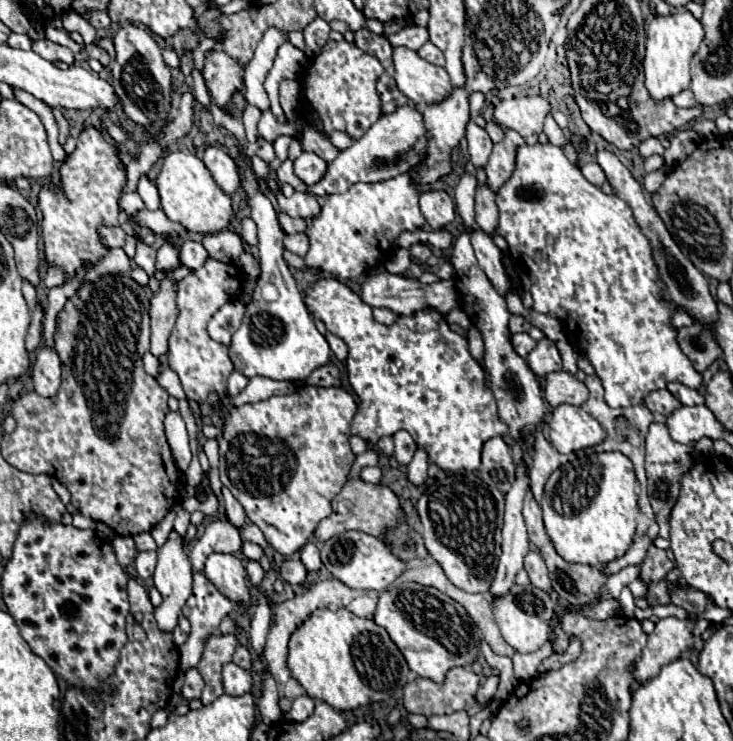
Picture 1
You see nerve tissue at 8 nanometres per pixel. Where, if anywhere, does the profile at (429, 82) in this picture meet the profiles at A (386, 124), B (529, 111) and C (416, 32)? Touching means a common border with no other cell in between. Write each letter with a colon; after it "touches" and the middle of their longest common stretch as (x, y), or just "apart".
A: touches (414, 104)
B: apart
C: touches (406, 47)

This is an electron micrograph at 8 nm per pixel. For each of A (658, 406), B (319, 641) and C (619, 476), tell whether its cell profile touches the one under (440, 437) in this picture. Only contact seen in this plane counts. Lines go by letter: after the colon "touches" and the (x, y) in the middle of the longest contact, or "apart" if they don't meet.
A: apart
B: apart
C: apart

